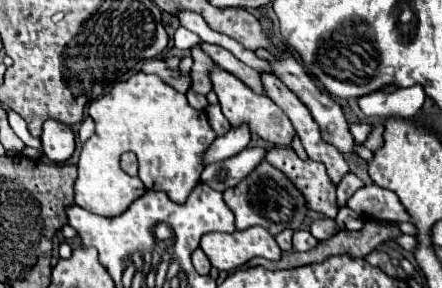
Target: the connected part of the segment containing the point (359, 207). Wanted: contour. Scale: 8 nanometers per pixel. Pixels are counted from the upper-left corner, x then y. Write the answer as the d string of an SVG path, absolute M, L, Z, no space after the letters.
M368 185L356 191L348 203L352 211L368 219L382 219L382 221L410 221L410 215L402 207L396 193L382 189L378 185Z

